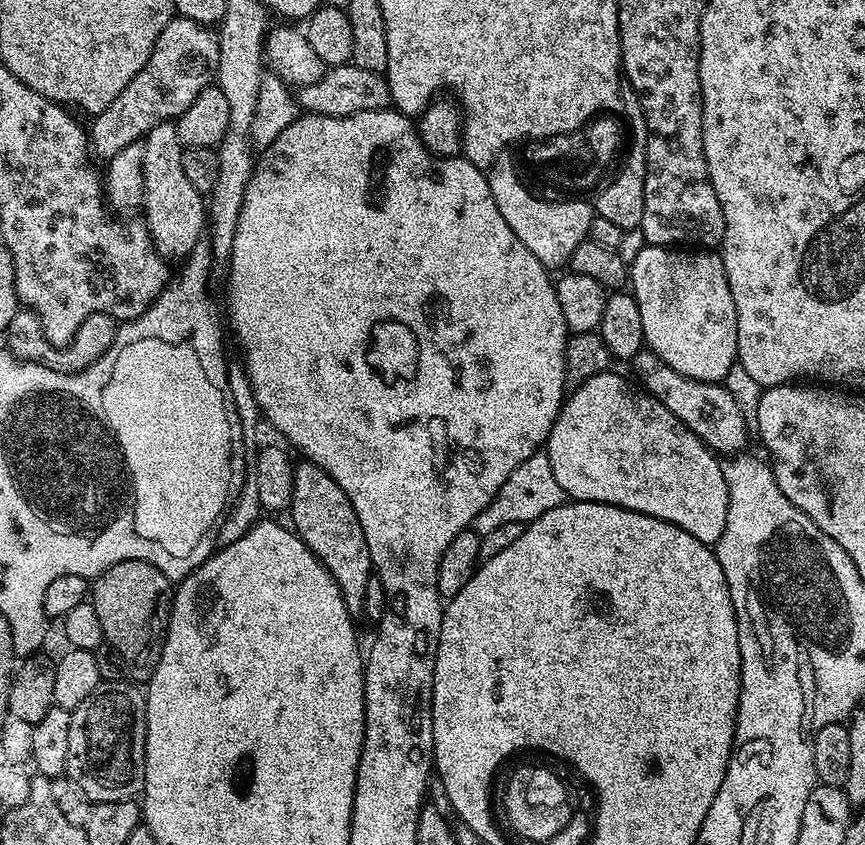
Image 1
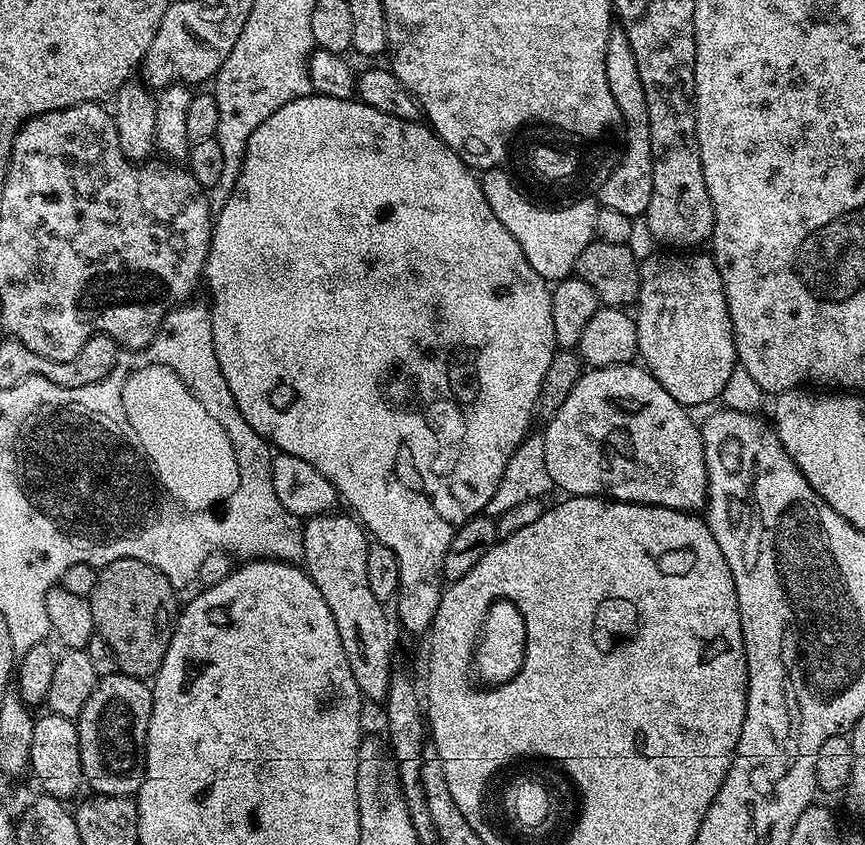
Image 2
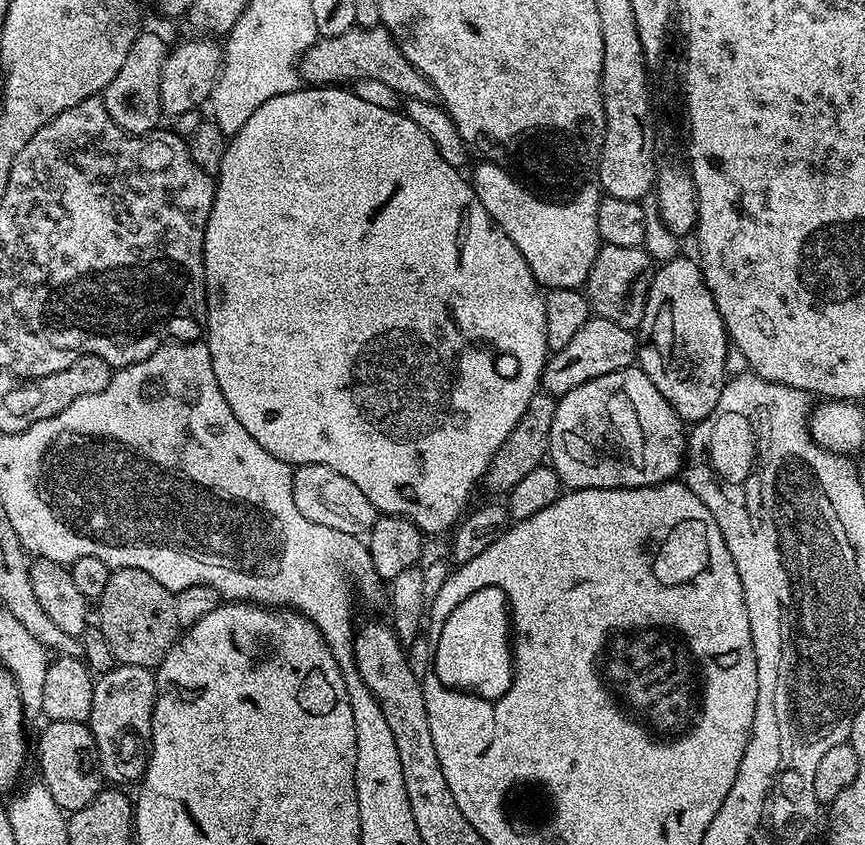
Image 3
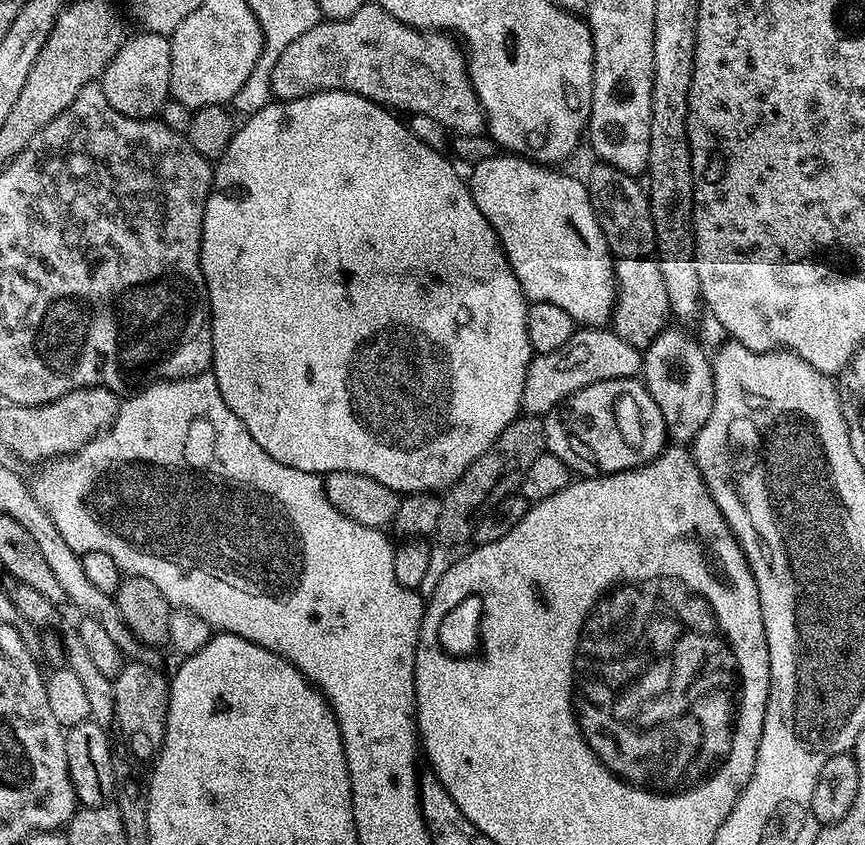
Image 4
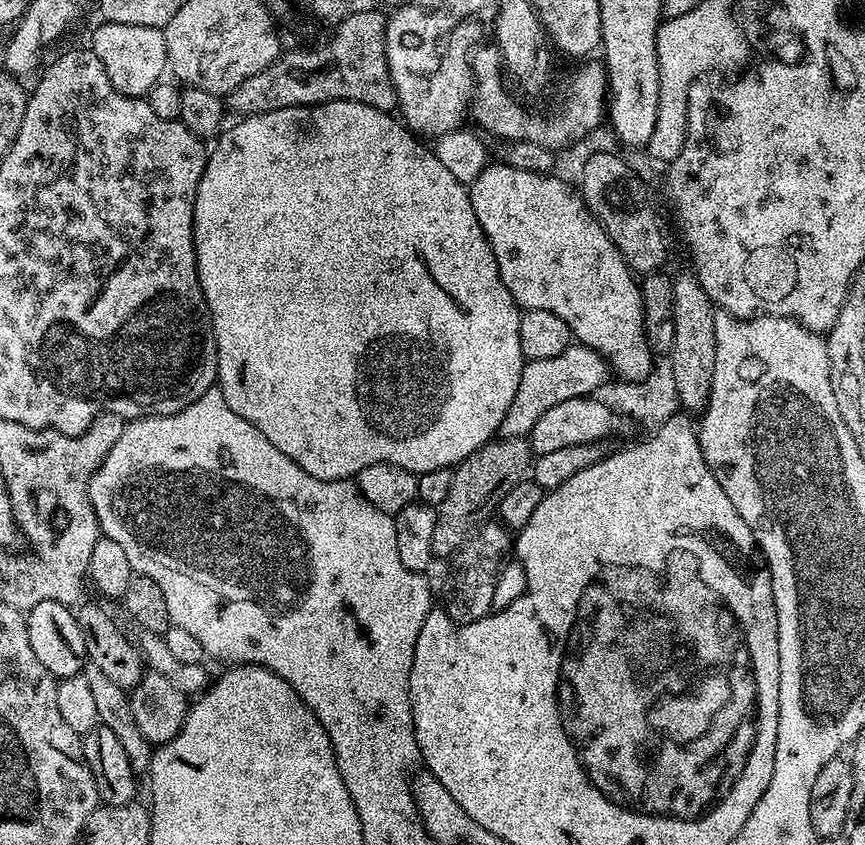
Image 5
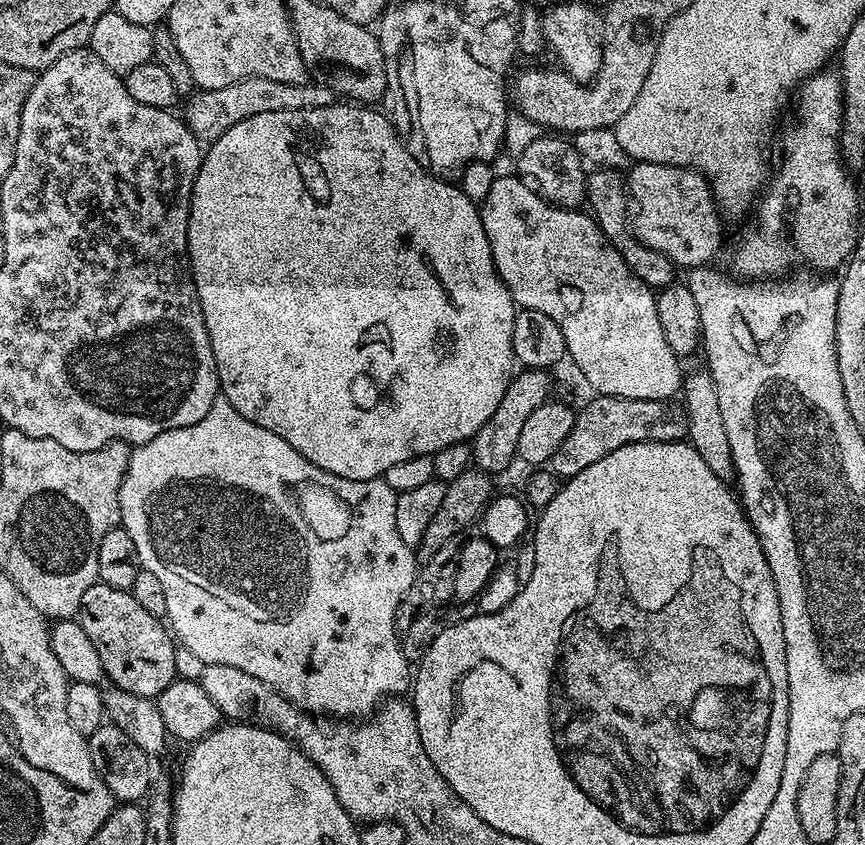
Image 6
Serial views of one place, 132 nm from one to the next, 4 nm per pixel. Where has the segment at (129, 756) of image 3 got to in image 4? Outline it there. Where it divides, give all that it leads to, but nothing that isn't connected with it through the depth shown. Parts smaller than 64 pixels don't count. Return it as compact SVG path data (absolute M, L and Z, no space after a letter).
M128 662L112 681L114 710L116 711L114 728L115 731L120 731L122 739L128 740L127 751L137 761L148 759L151 761L164 744L170 680L158 669L159 667L150 664Z

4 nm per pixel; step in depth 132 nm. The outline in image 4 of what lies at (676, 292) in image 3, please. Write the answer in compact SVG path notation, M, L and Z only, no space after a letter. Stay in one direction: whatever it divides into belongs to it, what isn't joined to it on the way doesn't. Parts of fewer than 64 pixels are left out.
M669 326L664 331L658 334L658 338L654 338L652 345L642 352L642 383L645 388L648 389L649 394L654 398L654 402L658 402L658 410L662 410L662 418L666 422L668 427L669 437L673 441L685 440L685 442L691 442L696 439L696 435L700 432L702 426L706 426L706 418L710 418L710 410L714 410L714 374L712 373L712 361L709 353L704 353L704 348L691 336L688 332L683 332L680 328L675 326Z

